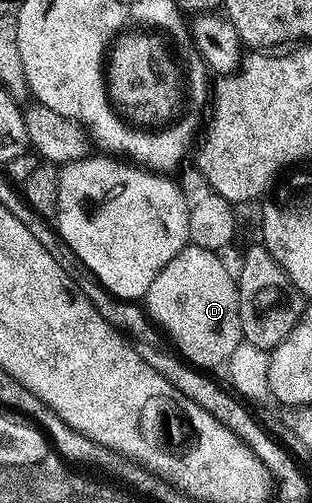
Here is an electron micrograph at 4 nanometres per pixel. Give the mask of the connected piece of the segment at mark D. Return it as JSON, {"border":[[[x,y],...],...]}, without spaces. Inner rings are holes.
{"border":[[[189,243],[161,269],[143,298],[147,315],[171,337],[176,352],[203,371],[226,366],[243,341],[238,282],[220,257],[212,249]]]}

